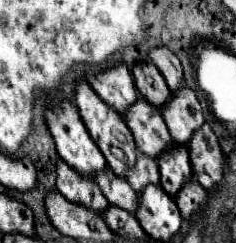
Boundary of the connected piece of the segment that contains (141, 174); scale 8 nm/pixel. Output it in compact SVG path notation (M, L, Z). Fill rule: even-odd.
M137 153L137 163L135 163L135 167L127 167L127 177L125 179L129 181L129 185L137 193L143 189L143 185L149 185L149 183L159 185L157 161L153 161L145 153Z

